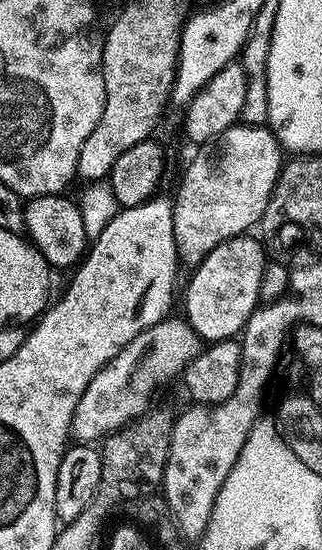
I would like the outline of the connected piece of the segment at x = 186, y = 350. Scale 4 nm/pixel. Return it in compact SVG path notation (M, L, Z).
M168 319L159 321L153 327L141 331L137 339L133 339L114 357L110 363L85 387L85 395L75 408L75 414L71 420L71 432L74 440L79 443L95 443L134 422L144 416L151 405L151 400L158 395L159 389L163 389L171 380L182 378L187 365L201 352L201 338L186 319Z

